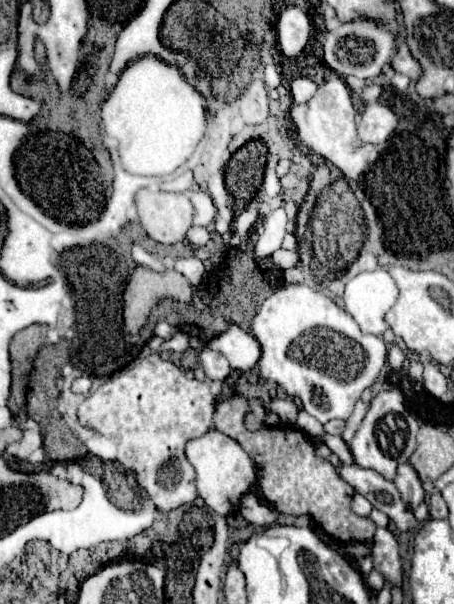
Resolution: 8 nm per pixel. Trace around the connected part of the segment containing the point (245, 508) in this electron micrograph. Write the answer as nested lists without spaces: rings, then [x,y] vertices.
[[[249,491],[241,503],[239,503],[239,513],[253,525],[261,525],[261,527],[267,527],[275,521],[275,513],[269,505],[261,503],[255,499],[255,491]]]

